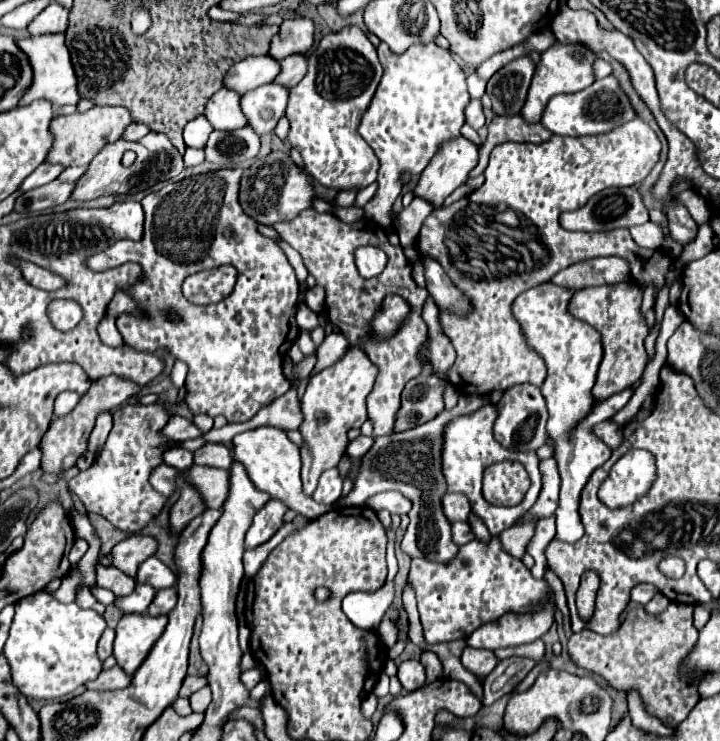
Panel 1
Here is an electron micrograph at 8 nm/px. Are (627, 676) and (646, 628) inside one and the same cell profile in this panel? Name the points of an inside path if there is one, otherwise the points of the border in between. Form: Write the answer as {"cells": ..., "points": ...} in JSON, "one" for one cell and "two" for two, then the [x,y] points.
{"cells":"one","points":[[633,672],[630,655]]}

